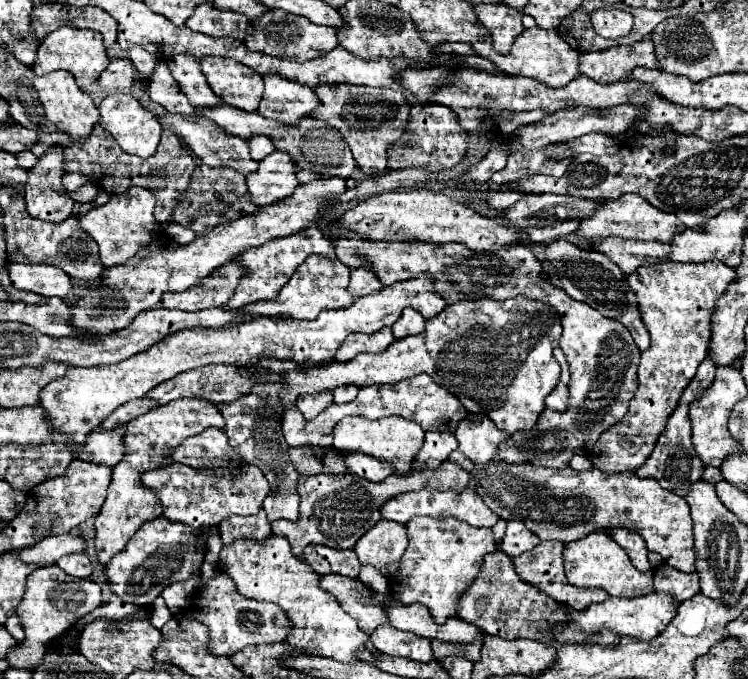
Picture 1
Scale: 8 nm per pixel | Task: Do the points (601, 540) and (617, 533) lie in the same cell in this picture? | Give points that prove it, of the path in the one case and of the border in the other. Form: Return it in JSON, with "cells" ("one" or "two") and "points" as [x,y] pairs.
{"cells":"two","points":[[609,529],[612,538],[626,551],[632,564],[640,572],[648,573],[653,571]]}

